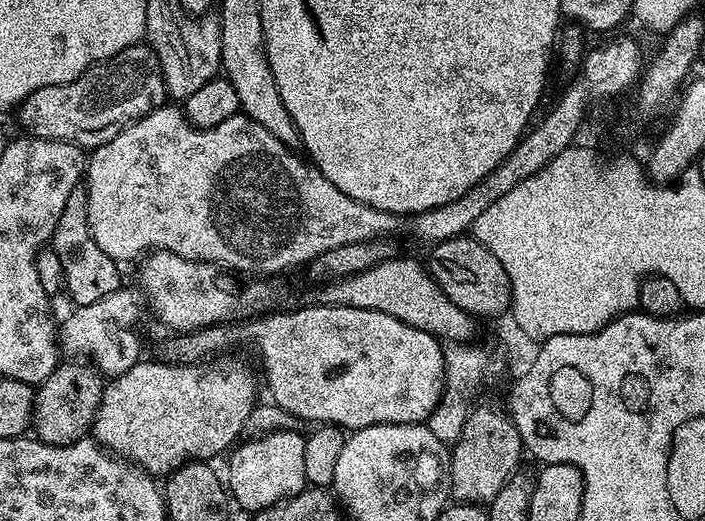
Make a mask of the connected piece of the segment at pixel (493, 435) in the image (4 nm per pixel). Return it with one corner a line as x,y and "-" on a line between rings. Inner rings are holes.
480,404
469,411
466,426
455,444
450,448
450,492
457,501
465,504
491,505
492,499
502,490
502,486
517,471
520,452
525,446
520,441
518,430
512,417
503,407
491,408
488,404

